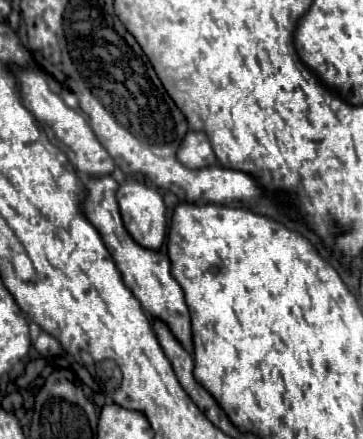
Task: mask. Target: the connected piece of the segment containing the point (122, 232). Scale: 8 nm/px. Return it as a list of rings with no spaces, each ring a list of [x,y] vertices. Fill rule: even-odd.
[[[103,176],[103,178],[87,178],[87,196],[83,200],[83,212],[89,218],[89,222],[99,230],[99,234],[103,236],[103,242],[107,244],[107,250],[111,252],[115,266],[121,272],[121,278],[125,282],[125,286],[133,292],[133,296],[141,302],[141,306],[149,312],[151,318],[157,318],[161,322],[167,324],[167,328],[171,330],[171,334],[177,338],[177,342],[189,352],[193,354],[193,342],[191,342],[191,322],[189,322],[189,310],[183,298],[183,290],[177,284],[177,280],[171,276],[171,264],[169,258],[161,252],[155,250],[147,250],[139,244],[135,244],[135,240],[129,236],[129,232],[125,230],[123,222],[121,222],[121,214],[119,214],[119,206],[115,200],[115,192],[117,192],[119,184],[111,178],[111,176]]]

